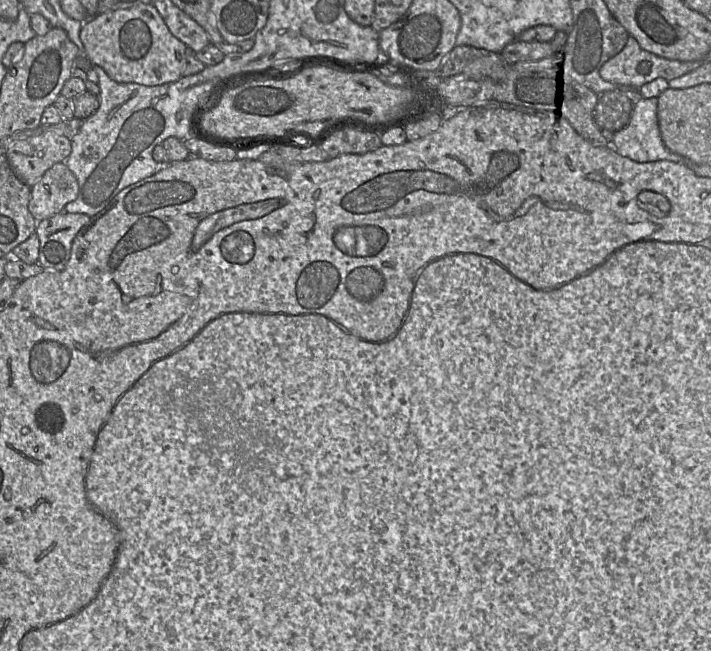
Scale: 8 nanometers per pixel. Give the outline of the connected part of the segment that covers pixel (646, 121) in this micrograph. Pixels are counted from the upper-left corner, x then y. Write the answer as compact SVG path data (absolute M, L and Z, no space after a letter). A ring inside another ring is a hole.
M634 96L634 107L629 123L611 135L610 145L620 155L636 162L670 160L684 164L684 156L670 151L661 138L657 104L657 97Z

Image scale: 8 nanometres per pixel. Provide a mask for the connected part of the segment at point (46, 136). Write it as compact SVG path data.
M44 131L12 143L6 152L6 158L16 176L32 187L53 165L66 163L71 150L71 139Z

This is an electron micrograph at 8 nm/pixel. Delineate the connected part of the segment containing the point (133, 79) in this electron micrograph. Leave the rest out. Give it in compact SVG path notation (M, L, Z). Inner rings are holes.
M152 3L117 9L88 18L81 27L80 40L84 56L92 65L101 67L117 83L158 86L178 81L185 67L187 46L176 38Z

